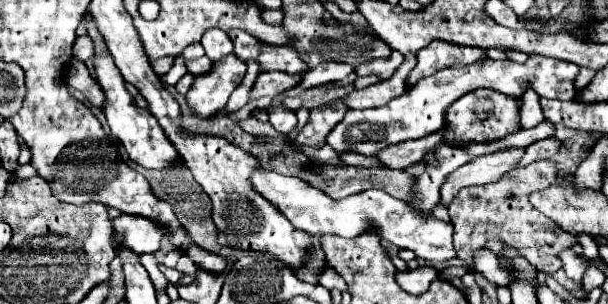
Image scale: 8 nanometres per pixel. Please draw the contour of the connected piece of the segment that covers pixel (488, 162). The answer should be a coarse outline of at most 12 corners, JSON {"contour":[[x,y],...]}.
{"contour":[[525,150],[487,154],[451,172],[441,188],[449,206],[461,188],[497,182]]}

